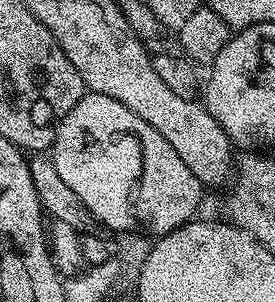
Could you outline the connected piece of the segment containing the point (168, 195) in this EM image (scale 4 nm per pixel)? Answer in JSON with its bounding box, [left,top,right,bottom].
[49,92,205,238]

